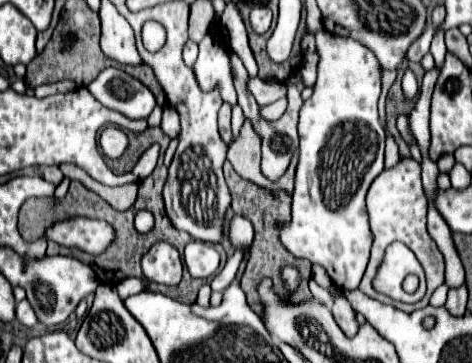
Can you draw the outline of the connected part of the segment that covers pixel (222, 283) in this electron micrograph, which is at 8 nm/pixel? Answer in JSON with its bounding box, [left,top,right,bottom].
[211,250,241,292]

